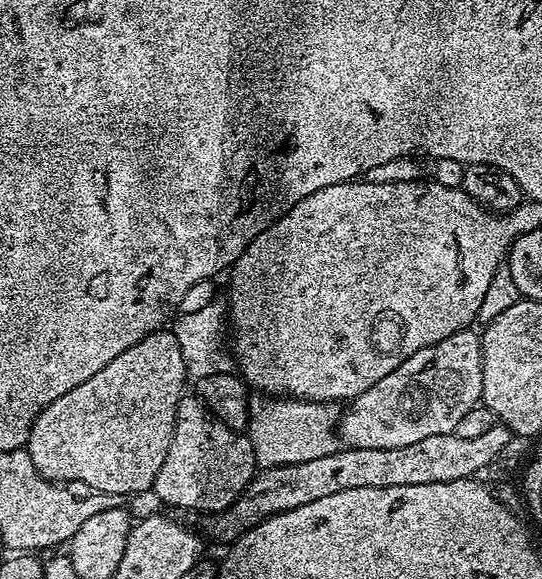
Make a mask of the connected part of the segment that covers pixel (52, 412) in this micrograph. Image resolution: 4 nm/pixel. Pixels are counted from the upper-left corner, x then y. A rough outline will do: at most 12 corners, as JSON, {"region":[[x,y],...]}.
{"region":[[161,329],[28,430],[42,478],[152,490],[185,394]]}

